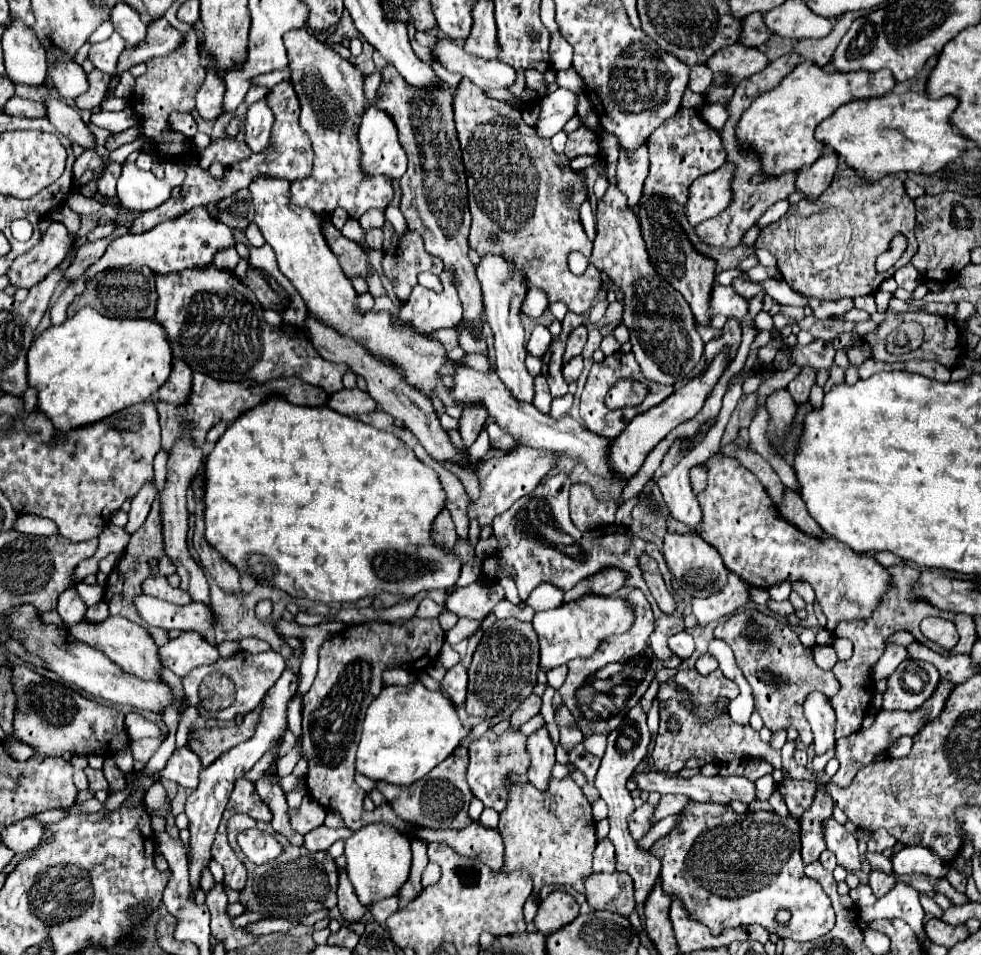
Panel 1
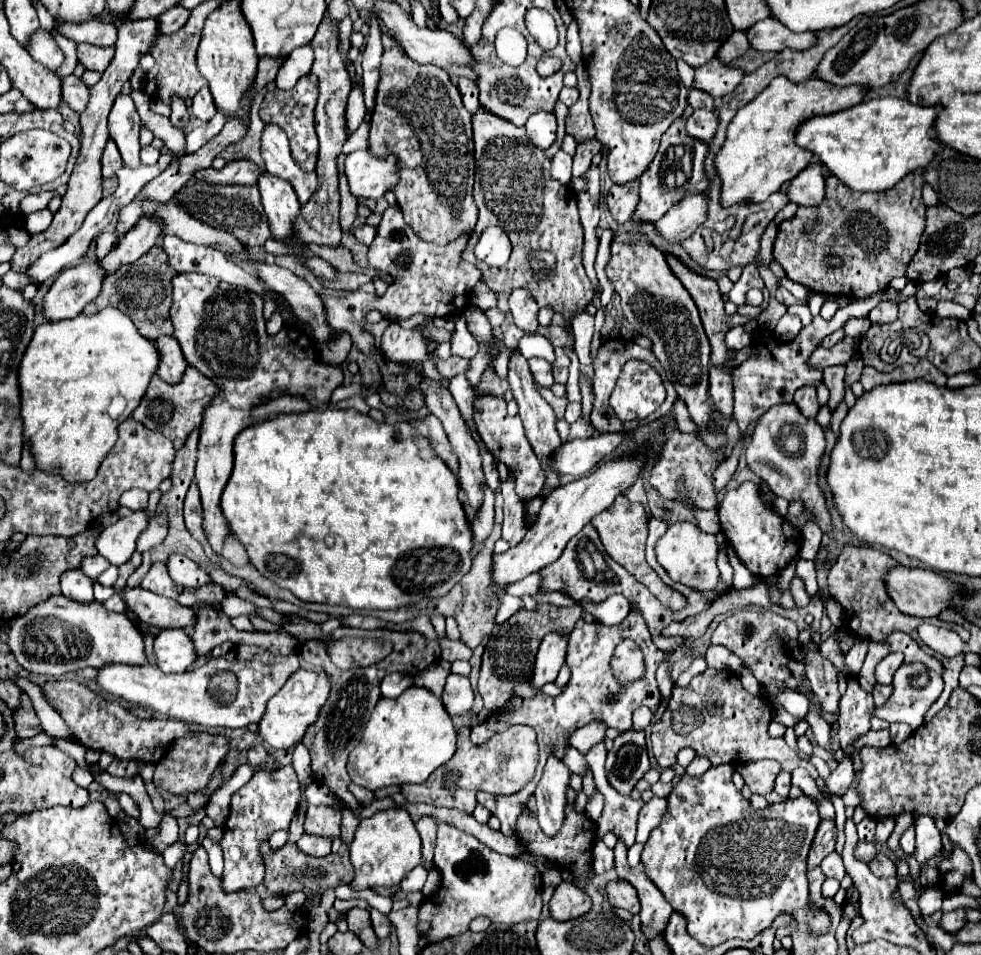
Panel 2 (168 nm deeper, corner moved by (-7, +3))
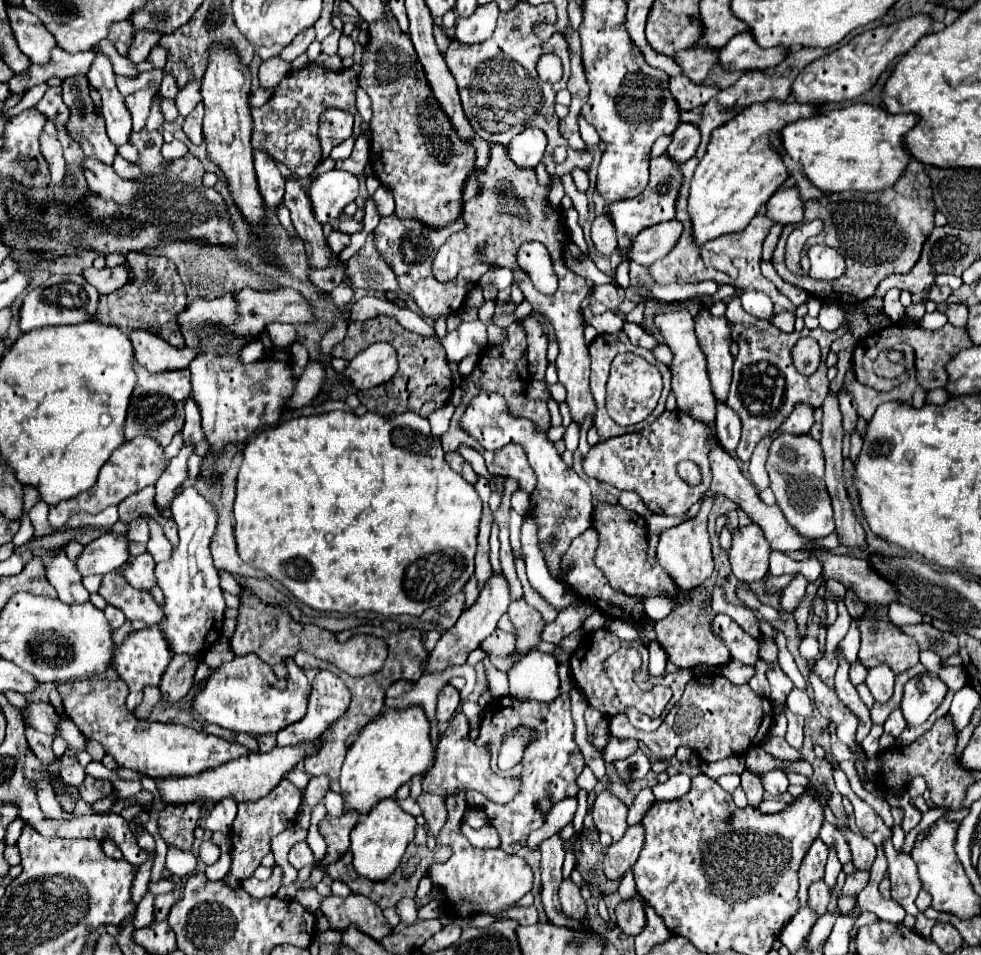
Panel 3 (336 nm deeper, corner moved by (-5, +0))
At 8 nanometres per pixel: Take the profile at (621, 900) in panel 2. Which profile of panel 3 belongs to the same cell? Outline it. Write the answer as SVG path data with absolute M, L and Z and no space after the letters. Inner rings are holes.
M637 899L621 901L615 909L615 915L617 915L617 927L625 935L639 935L641 929L645 927L645 923L647 923L645 907Z

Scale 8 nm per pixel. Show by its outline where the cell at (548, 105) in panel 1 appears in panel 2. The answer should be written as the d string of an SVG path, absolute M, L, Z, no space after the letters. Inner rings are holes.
M539 110L537 114L533 114L527 124L527 136L533 144L537 144L539 148L549 148L555 142L555 134L557 134L557 118L553 112L547 110Z

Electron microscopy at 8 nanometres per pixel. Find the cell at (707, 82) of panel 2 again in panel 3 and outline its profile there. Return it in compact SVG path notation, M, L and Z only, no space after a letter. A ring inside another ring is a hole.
M685 75L671 77L669 79L669 89L671 89L671 95L675 97L675 103L679 105L679 111L701 109L709 99L713 99L719 93L717 87L695 85Z

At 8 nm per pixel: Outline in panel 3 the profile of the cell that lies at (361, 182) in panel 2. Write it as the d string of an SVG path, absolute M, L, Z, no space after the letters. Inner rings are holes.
M327 171L319 177L315 177L307 187L305 193L311 201L315 219L325 225L333 223L343 207L359 195L359 183L353 173L347 171Z

